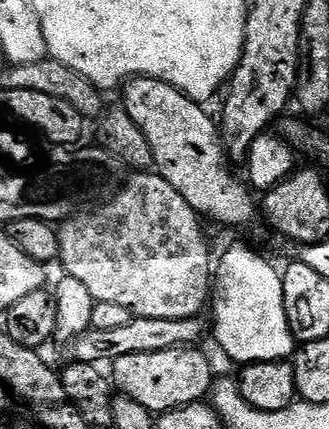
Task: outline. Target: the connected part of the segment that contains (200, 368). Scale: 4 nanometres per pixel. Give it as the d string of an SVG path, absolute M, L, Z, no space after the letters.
M192 346L172 347L159 353L131 353L127 357L119 357L111 363L112 382L120 394L131 397L131 401L139 401L139 405L147 405L147 409L154 413L202 402L213 390L215 374L213 375L213 367L209 364L208 357L197 350L201 349L194 349Z

